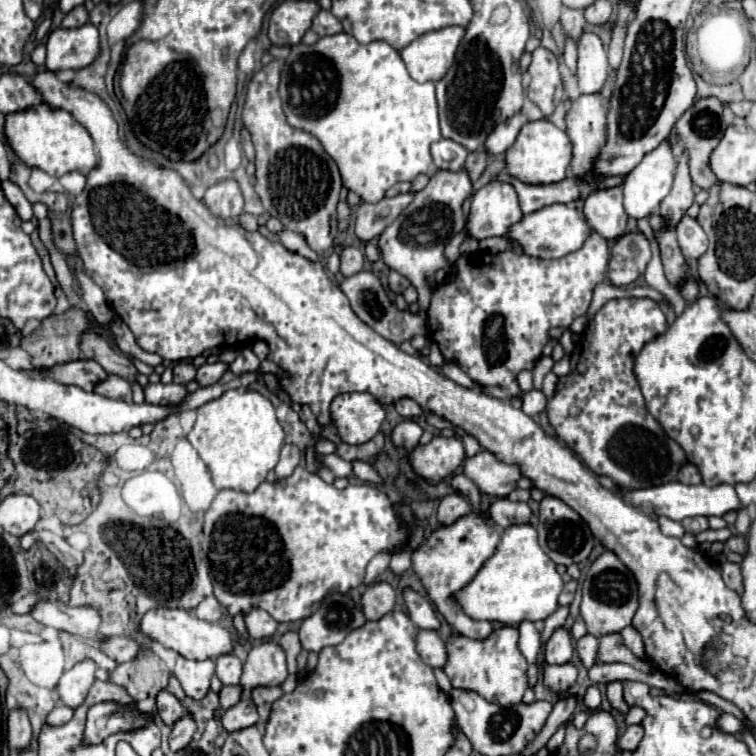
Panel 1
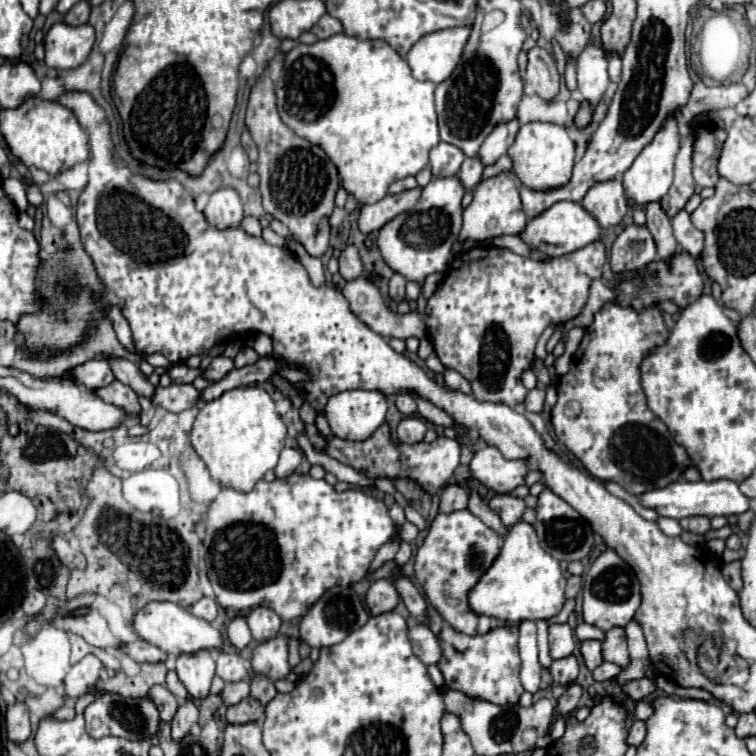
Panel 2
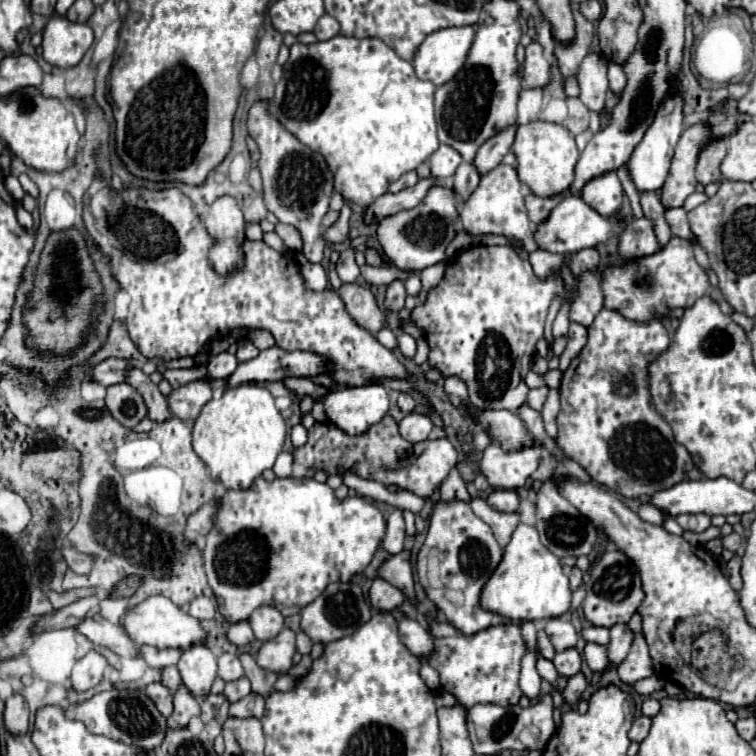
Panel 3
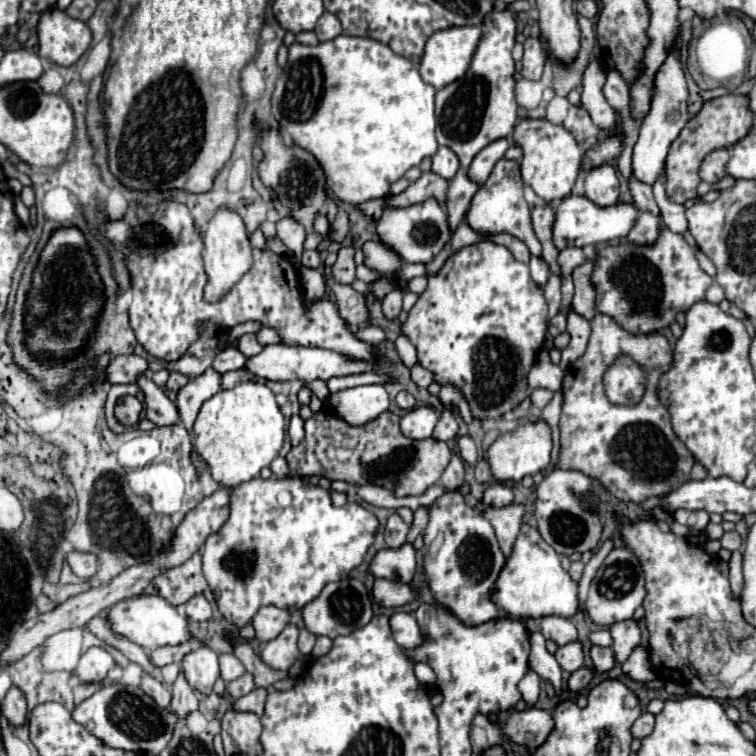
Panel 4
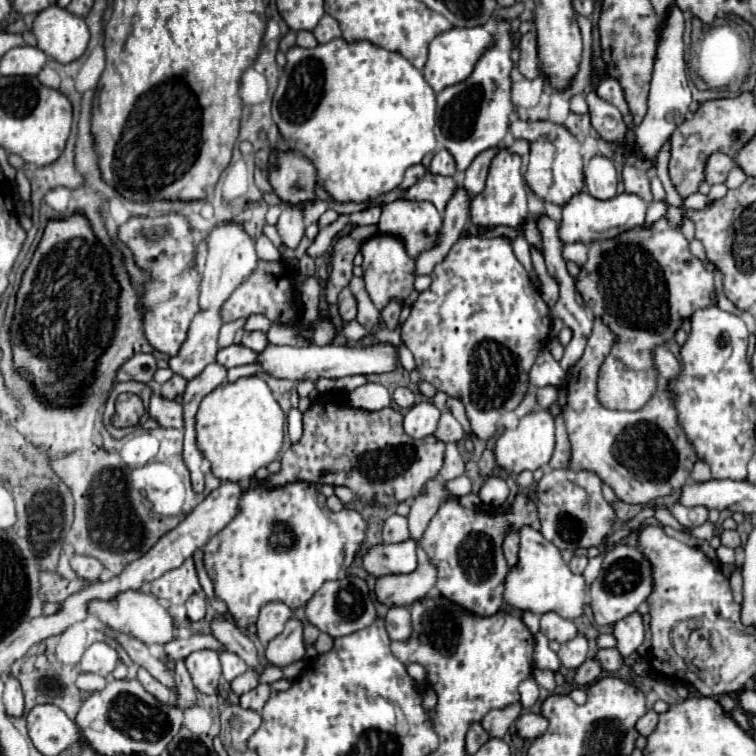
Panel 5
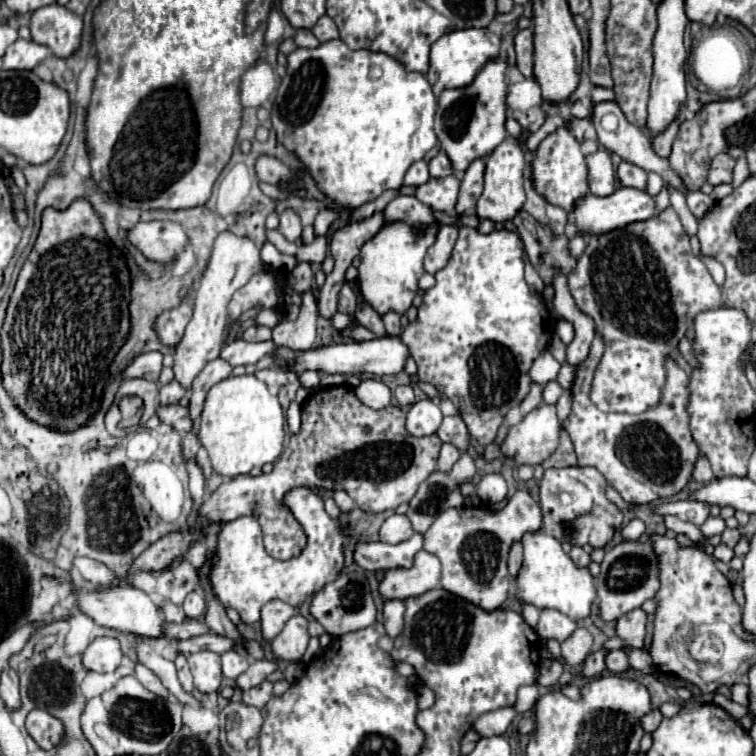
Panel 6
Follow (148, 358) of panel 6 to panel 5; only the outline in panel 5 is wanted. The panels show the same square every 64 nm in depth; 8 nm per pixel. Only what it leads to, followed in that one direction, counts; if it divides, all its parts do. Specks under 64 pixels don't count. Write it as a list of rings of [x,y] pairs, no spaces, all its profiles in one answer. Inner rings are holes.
[[[134,354],[120,370],[116,380],[126,382],[126,380],[140,380],[140,382],[150,382],[154,378],[154,372],[158,370],[156,358],[152,354]]]

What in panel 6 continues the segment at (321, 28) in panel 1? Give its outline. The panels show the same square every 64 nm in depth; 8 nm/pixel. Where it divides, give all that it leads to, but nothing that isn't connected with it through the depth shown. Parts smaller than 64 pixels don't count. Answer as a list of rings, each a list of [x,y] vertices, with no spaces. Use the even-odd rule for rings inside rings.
[[[322,16],[318,20],[318,24],[312,28],[312,34],[320,42],[328,42],[328,40],[336,40],[338,38],[338,28],[336,28],[336,24],[334,24],[334,20],[330,16]]]

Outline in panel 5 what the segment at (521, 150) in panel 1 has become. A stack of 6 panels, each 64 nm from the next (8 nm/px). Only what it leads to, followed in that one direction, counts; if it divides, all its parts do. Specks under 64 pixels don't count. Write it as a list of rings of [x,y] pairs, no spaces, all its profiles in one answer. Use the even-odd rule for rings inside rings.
[[[518,116],[510,120],[510,132],[514,138],[530,140],[530,158],[526,164],[524,180],[534,194],[546,202],[564,206],[572,196],[584,188],[584,160],[580,154],[578,140],[560,124],[552,122],[524,122]]]

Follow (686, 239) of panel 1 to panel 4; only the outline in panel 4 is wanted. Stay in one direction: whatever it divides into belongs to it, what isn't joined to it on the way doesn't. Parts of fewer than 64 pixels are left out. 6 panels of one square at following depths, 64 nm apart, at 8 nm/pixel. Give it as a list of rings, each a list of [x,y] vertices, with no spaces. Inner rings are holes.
[[[656,182],[654,186],[654,200],[662,212],[662,222],[672,230],[672,232],[678,232],[678,234],[684,234],[686,228],[688,228],[688,222],[686,222],[686,216],[684,216],[684,206],[682,204],[676,204],[672,200],[668,200],[666,196],[666,188],[664,188],[664,182]]]

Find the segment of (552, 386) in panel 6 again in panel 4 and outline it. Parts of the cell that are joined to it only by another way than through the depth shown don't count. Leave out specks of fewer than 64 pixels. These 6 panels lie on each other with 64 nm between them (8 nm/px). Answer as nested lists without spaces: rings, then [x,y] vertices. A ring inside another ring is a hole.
[[[538,388],[538,390],[534,390],[534,392],[530,394],[530,398],[532,398],[532,404],[542,410],[542,408],[550,402],[552,392],[550,392],[550,390],[544,390],[544,388]]]

